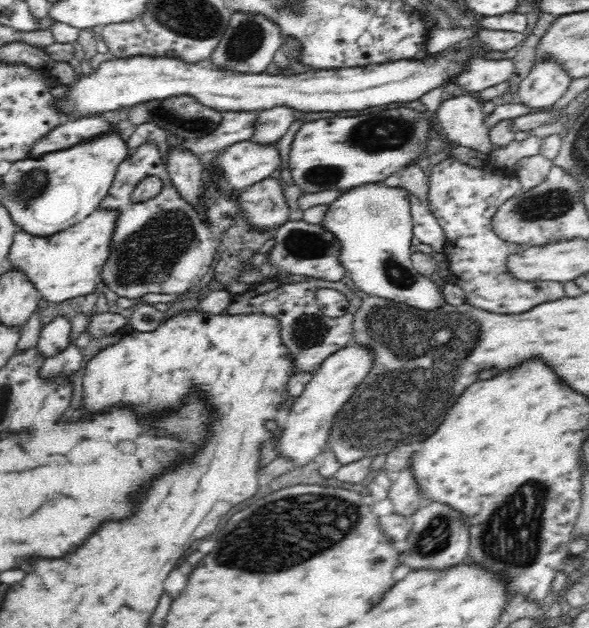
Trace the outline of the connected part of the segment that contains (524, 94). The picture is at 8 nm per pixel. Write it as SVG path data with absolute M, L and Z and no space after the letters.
M547 58L547 60L537 61L529 74L522 80L518 86L518 95L521 104L529 108L547 108L553 106L569 88L572 78L562 69L563 66Z

